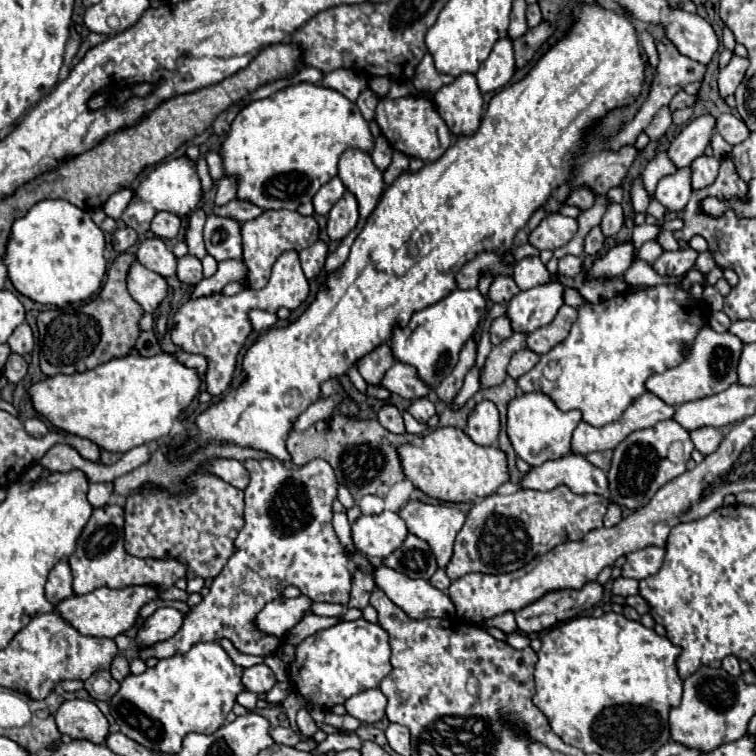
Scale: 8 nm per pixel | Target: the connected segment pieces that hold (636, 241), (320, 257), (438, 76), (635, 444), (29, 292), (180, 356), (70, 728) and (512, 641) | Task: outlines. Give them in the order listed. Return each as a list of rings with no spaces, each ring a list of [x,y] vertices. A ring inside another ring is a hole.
[[[645,223],[645,225],[639,225],[639,227],[635,227],[635,231],[633,231],[631,243],[633,243],[635,249],[639,249],[645,241],[655,239],[657,233],[659,233],[659,227],[657,227],[657,225],[647,225],[647,223]]]
[[[317,241],[309,249],[299,251],[301,269],[303,269],[303,273],[305,273],[307,279],[319,275],[321,267],[325,265],[325,259],[327,259],[327,245],[323,241]]]
[[[426,53],[416,68],[414,75],[414,86],[416,90],[428,90],[435,93],[443,85],[449,85],[453,81],[451,75],[439,73],[433,65],[433,57]]]
[[[673,419],[661,421],[655,427],[633,431],[627,439],[623,439],[615,449],[613,449],[613,461],[607,473],[609,481],[609,491],[611,491],[611,501],[617,503],[619,507],[625,507],[629,511],[635,511],[651,501],[651,497],[657,493],[659,487],[669,483],[671,479],[679,477],[685,473],[685,463],[671,463],[669,461],[669,447],[673,441],[683,443],[683,457],[685,461],[691,459],[693,453],[693,443],[689,439],[689,431],[685,431],[679,423]]]
[[[45,199],[45,201],[39,201],[37,205],[33,205],[25,217],[21,217],[13,223],[11,237],[9,237],[3,259],[9,269],[9,279],[13,281],[13,287],[21,295],[25,295],[41,305],[63,307],[65,303],[87,301],[101,287],[105,271],[107,271],[105,247],[107,247],[105,235],[93,223],[93,219],[89,217],[87,211],[83,211],[63,199]]]
[[[175,351],[175,353],[171,353],[171,355],[173,355],[177,361],[181,361],[183,365],[195,369],[195,371],[199,373],[199,377],[205,375],[205,371],[207,371],[207,361],[205,361],[205,357],[201,357],[201,355],[189,355],[189,353],[185,353],[185,351]]]
[[[73,699],[65,701],[55,713],[57,729],[71,739],[87,739],[91,743],[103,743],[109,733],[105,715],[93,701]]]
[[[513,631],[513,633],[509,633],[509,637],[507,637],[507,643],[509,643],[511,647],[515,647],[515,649],[525,649],[525,647],[529,645],[529,637],[527,637],[525,633]]]

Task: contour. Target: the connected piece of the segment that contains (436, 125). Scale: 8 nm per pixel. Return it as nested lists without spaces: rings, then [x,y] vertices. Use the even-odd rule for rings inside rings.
[[[409,95],[399,99],[385,99],[379,101],[375,111],[375,121],[381,127],[381,133],[387,137],[389,145],[409,157],[419,157],[425,163],[437,161],[447,147],[451,145],[451,131],[445,121],[439,117],[433,99],[423,95]]]

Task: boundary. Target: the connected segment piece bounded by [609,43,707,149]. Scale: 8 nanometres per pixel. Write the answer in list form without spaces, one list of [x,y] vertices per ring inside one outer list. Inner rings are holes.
[[[657,43],[657,51],[659,51],[659,65],[657,65],[657,73],[655,73],[655,79],[653,79],[653,87],[651,87],[651,91],[649,91],[649,97],[647,97],[645,103],[641,105],[641,109],[639,109],[639,113],[635,115],[635,119],[633,119],[631,123],[627,123],[625,129],[623,129],[617,137],[613,137],[613,139],[609,141],[609,149],[619,149],[619,147],[623,147],[623,145],[633,145],[635,139],[637,139],[637,135],[651,123],[651,119],[655,117],[655,113],[657,113],[663,105],[669,105],[669,101],[673,99],[673,95],[675,95],[679,89],[683,89],[687,83],[701,81],[703,75],[705,75],[705,69],[707,69],[707,67],[701,65],[699,61],[693,61],[693,59],[681,55],[673,43]]]

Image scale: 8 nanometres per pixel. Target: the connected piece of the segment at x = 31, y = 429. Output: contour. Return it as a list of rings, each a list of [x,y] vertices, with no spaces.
[[[33,417],[33,419],[25,421],[25,431],[33,437],[43,437],[43,435],[47,435],[47,425],[39,417]]]

